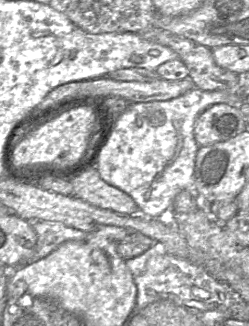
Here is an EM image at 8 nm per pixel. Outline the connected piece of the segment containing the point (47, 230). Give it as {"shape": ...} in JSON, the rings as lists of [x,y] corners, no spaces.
{"shape":[[[43,220],[29,222],[37,234],[37,243],[34,257],[28,263],[46,257],[66,241],[85,240],[88,237],[87,232],[68,227],[60,222]]]}

